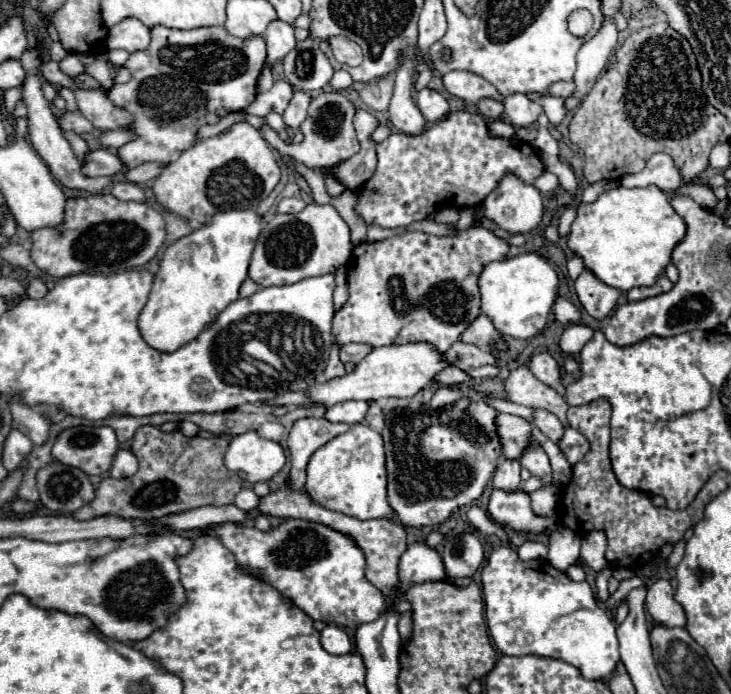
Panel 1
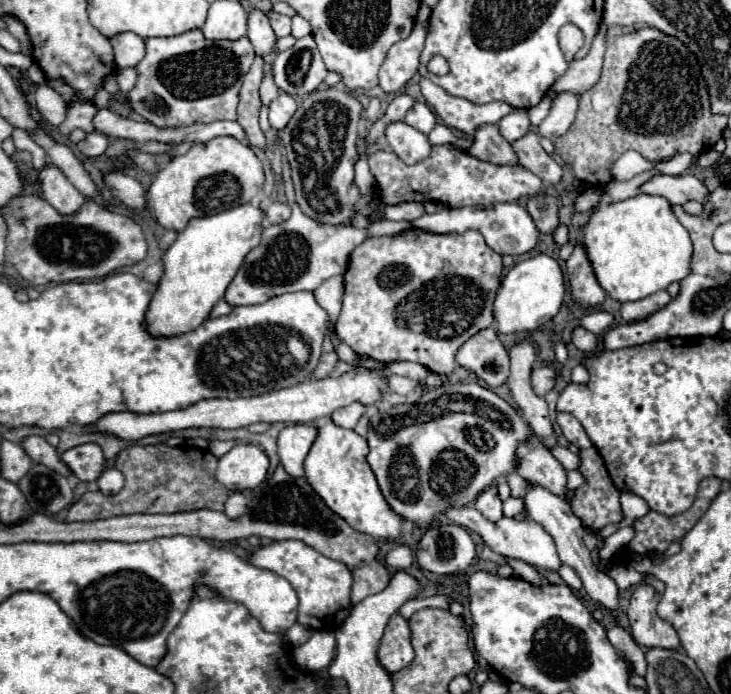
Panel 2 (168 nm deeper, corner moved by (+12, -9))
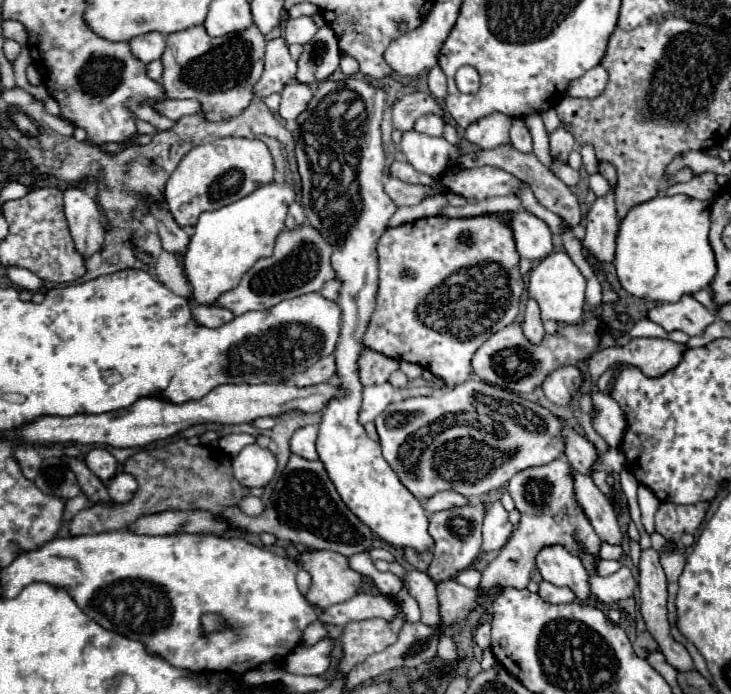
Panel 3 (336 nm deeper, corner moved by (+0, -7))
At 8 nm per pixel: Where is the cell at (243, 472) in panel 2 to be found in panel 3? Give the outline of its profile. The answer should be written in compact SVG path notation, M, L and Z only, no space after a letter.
M258 444L246 446L236 458L232 458L234 478L246 486L266 486L276 472L276 458L268 448L260 448Z

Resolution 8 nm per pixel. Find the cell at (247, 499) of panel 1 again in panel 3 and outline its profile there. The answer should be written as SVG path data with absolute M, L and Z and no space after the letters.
M246 496L246 498L240 502L240 510L242 510L244 514L248 514L248 516L258 516L258 514L264 512L264 504L262 504L262 500L256 498L256 496Z

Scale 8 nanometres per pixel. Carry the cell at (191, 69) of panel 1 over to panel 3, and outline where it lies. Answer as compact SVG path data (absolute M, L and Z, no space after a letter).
M252 24L248 30L212 38L204 26L192 26L166 36L166 52L162 54L164 74L162 86L168 98L194 98L204 106L208 120L226 120L240 114L252 100L252 88L264 70L266 38Z

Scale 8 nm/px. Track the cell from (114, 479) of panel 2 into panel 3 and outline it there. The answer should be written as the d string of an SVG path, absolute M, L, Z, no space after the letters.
M126 472L116 474L116 476L108 482L108 494L110 494L110 498L112 498L116 504L126 504L126 502L130 502L132 496L134 496L134 492L136 492L136 488L138 488L136 480L134 480L130 474L126 474Z

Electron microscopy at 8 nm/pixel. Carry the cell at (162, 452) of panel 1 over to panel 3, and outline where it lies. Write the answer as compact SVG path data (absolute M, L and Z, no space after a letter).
M184 438L170 442L156 450L140 450L124 464L124 472L138 480L138 492L128 504L108 506L100 504L78 512L70 522L70 534L100 534L122 530L136 522L144 514L156 514L166 510L206 510L220 514L228 506L240 504L246 490L232 476L230 456L216 446L190 446Z

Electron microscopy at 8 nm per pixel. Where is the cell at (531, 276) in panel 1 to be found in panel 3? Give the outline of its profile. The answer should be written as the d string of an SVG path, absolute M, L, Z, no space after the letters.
M552 252L536 268L530 270L528 292L540 304L542 320L556 320L564 324L578 322L584 312L584 290L586 290L586 278L566 252Z

